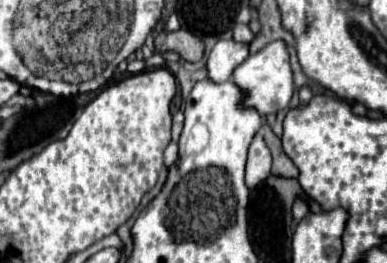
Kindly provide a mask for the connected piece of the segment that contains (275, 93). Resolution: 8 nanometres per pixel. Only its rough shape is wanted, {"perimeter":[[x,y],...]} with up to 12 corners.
{"perimeter":[[284,41],[240,63],[242,105],[270,115],[294,93]]}

